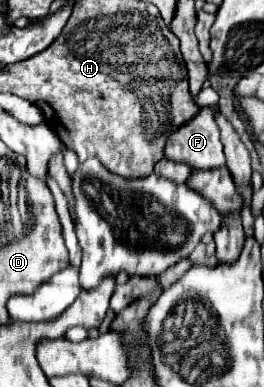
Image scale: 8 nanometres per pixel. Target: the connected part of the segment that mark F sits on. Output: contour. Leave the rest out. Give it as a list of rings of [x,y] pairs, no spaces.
[[[219,107],[201,109],[191,121],[177,127],[165,143],[165,157],[185,161],[197,169],[217,169],[225,165],[225,153],[215,121]]]

